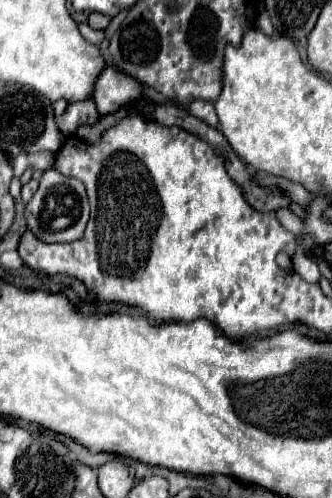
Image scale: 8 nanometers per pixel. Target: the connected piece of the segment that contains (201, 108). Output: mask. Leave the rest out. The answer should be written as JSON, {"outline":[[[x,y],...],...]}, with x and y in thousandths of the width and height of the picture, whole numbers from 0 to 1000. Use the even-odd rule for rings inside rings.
{"outline":[[[584,201],[584,205],[572,209],[566,225],[572,225],[578,233],[614,241],[614,245],[633,249],[633,253],[651,253],[651,249],[657,249],[657,237],[651,237],[651,229],[645,229],[639,205],[620,205],[620,201]]]}

